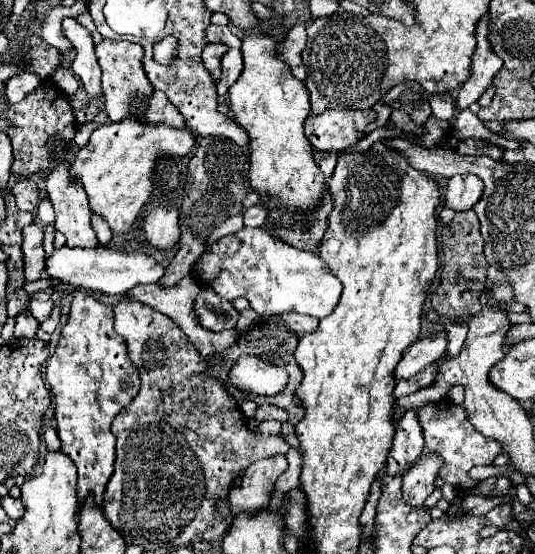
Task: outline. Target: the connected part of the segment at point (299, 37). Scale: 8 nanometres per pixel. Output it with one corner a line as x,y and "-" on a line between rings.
308,17
306,21
302,23
296,23
290,31
288,31
288,37
284,39
284,43
280,45
278,49
278,55
290,63
290,67
298,67
302,65
302,51
306,47
307,35
306,27
312,23
312,17

